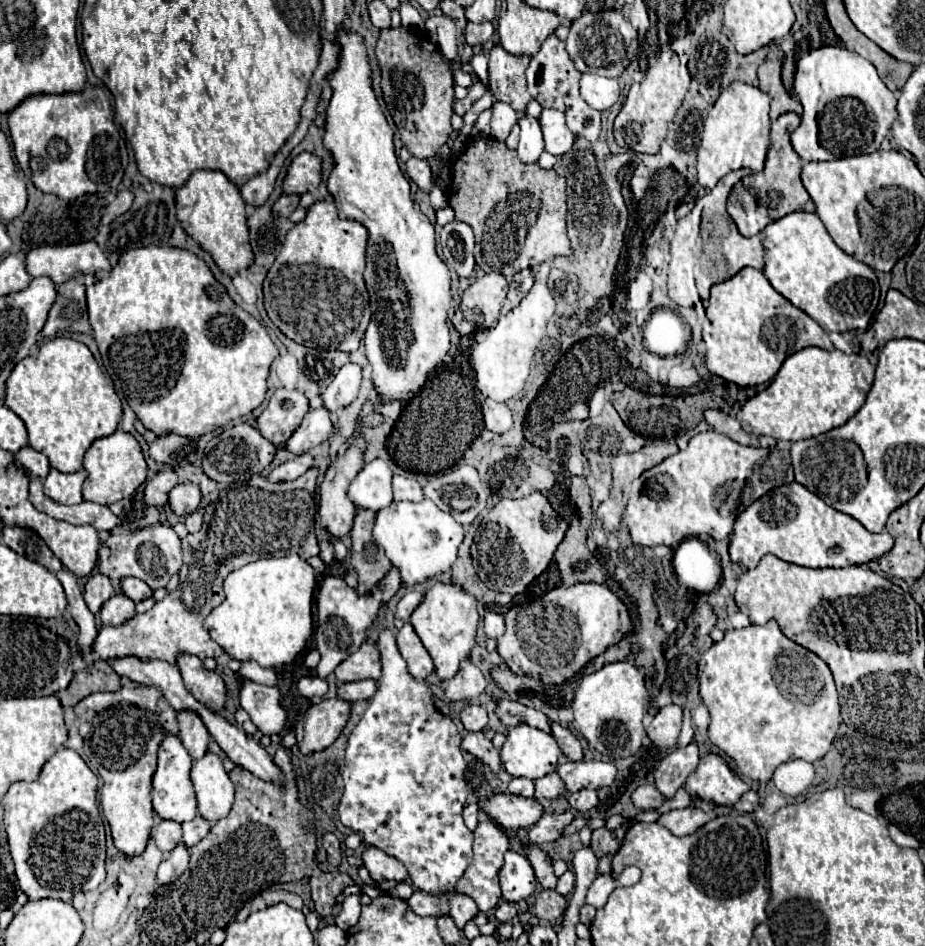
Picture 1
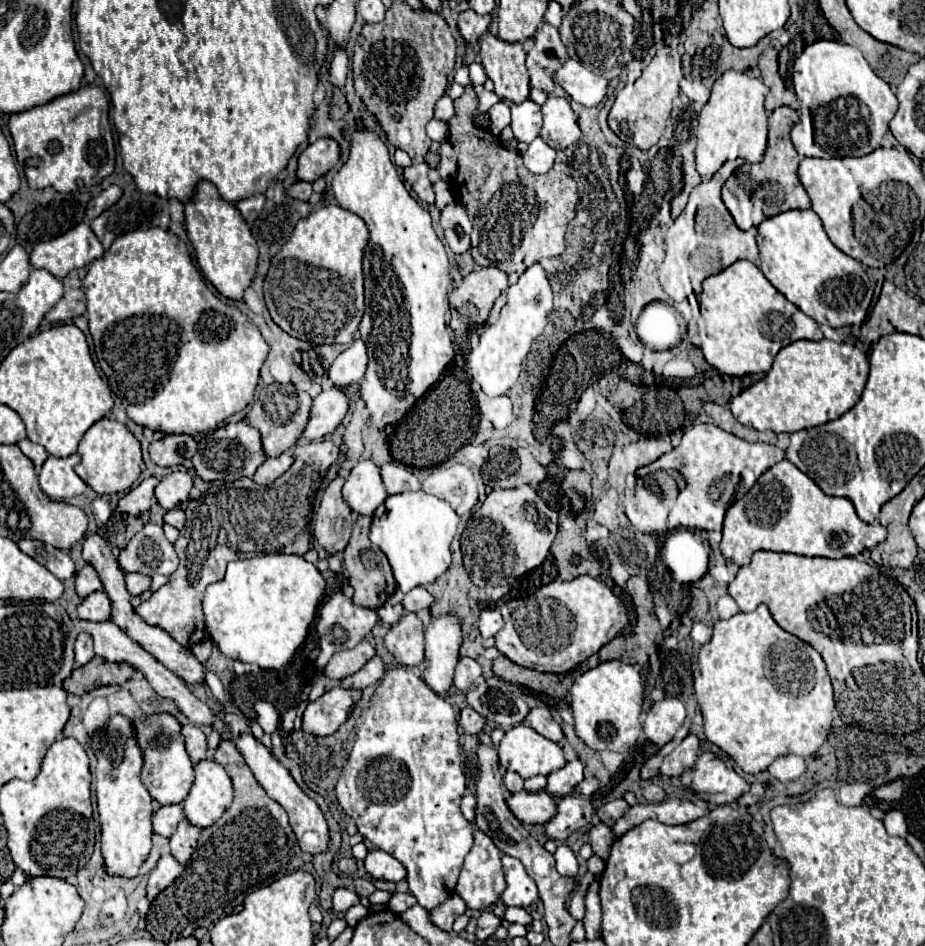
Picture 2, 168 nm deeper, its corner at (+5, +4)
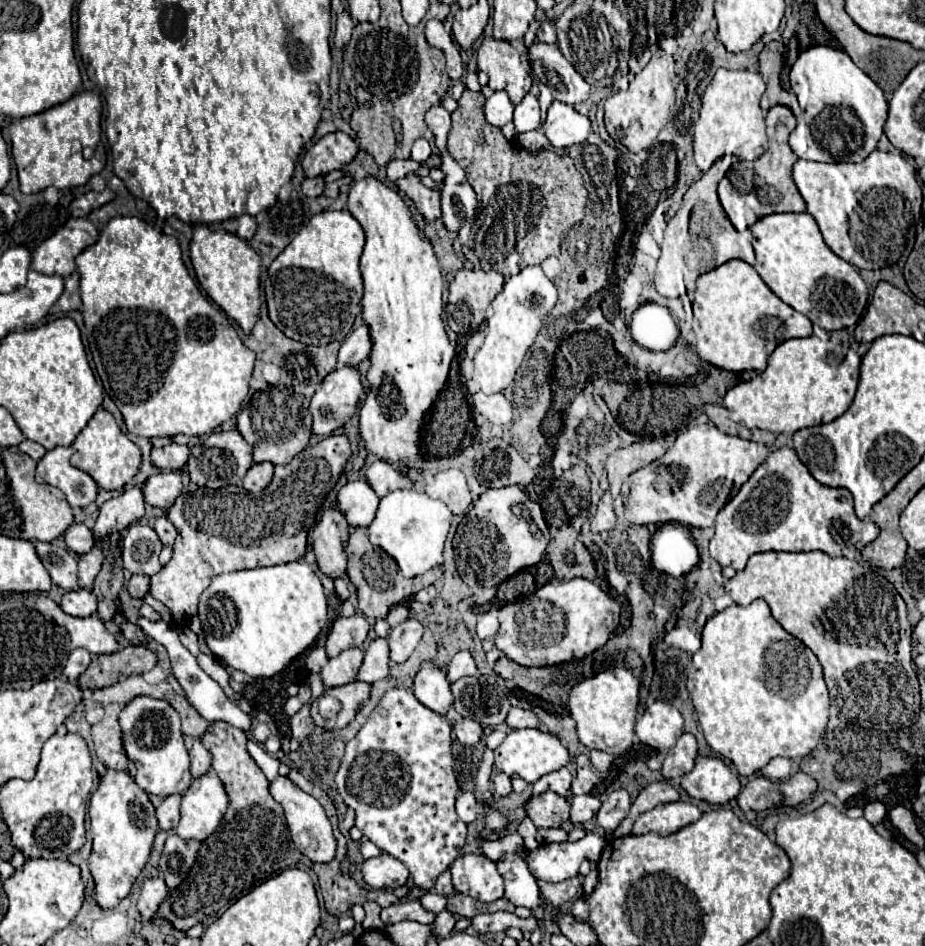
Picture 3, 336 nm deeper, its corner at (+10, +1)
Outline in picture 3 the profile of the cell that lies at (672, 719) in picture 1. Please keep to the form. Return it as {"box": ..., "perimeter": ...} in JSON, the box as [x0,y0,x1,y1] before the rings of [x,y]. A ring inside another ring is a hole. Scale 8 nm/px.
{"box":[636,700,684,750],"perimeter":[[[662,700],[650,704],[644,716],[636,722],[636,736],[650,748],[656,750],[670,750],[676,740],[684,734],[682,730],[682,714]]]}

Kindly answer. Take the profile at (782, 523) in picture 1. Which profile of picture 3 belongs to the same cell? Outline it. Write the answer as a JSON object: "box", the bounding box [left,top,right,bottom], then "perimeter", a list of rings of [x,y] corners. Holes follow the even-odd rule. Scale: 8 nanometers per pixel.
{"box":[710,448,880,570],"perimeter":[[[792,448],[774,450],[740,488],[740,492],[718,512],[716,534],[710,540],[710,556],[720,566],[732,566],[744,570],[746,560],[758,552],[812,552],[820,550],[828,556],[848,556],[850,550],[862,550],[866,544],[876,540],[880,528],[870,520],[858,520],[852,508],[852,494],[846,488],[828,488],[814,480],[808,468],[798,460]]]}

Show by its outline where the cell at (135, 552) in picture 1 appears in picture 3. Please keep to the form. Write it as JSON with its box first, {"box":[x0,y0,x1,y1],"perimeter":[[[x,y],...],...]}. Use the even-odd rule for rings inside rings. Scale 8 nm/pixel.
{"box":[124,524,164,574],"perimeter":[[[132,524],[128,530],[124,530],[124,568],[130,574],[158,574],[164,566],[160,564],[160,538],[156,538],[156,532],[146,524]]]}

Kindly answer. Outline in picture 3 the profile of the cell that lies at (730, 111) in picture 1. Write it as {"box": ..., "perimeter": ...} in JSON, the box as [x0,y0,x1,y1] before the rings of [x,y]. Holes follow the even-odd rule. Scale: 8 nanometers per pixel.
{"box":[694,68,768,172],"perimeter":[[[724,68],[716,72],[702,96],[700,118],[694,124],[694,160],[702,172],[726,154],[738,156],[740,160],[756,160],[764,154],[768,148],[764,113],[760,108],[760,96],[764,90],[766,84],[760,74]]]}

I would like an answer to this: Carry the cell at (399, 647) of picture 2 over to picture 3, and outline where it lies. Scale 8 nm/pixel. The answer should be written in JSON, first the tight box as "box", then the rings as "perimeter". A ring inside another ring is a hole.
{"box":[386,618,422,662],"perimeter":[[[408,618],[406,622],[394,626],[386,636],[390,646],[390,660],[406,662],[414,648],[422,638],[422,624],[416,618]]]}

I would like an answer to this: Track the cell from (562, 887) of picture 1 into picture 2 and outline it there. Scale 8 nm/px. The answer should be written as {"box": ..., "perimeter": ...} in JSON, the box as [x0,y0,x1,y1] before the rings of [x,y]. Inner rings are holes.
{"box":[555,845,579,877],"perimeter":[[[559,845],[557,851],[555,851],[555,861],[557,861],[557,871],[559,871],[559,875],[565,875],[565,877],[575,877],[575,875],[577,875],[579,863],[577,863],[575,851],[573,851],[571,847]]]}

